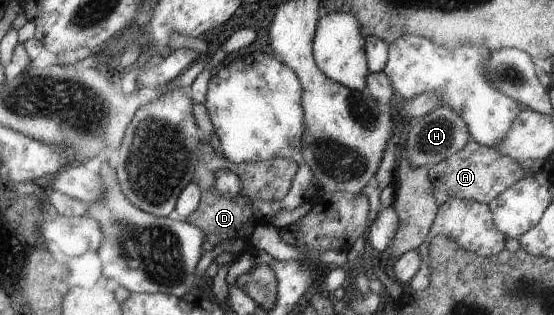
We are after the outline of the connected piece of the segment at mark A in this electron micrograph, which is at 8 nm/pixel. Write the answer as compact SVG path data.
M471 139L461 151L433 164L428 169L428 176L432 183L435 199L439 204L455 198L465 198L488 204L495 196L501 195L517 180L521 180L523 176L531 172L533 172L531 165L518 163L512 157L500 154L495 148L479 145Z

